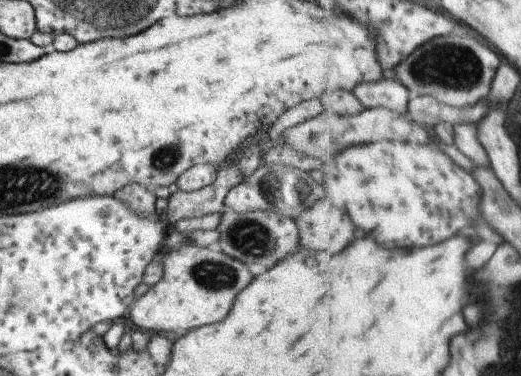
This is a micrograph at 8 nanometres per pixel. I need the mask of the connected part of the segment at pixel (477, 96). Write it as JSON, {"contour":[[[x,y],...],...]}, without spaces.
{"contour":[[[446,36],[422,44],[394,70],[411,95],[422,97],[431,94],[445,105],[464,109],[488,99],[492,92],[492,80],[500,62],[502,60],[496,54],[496,50],[482,44],[476,38]]]}

